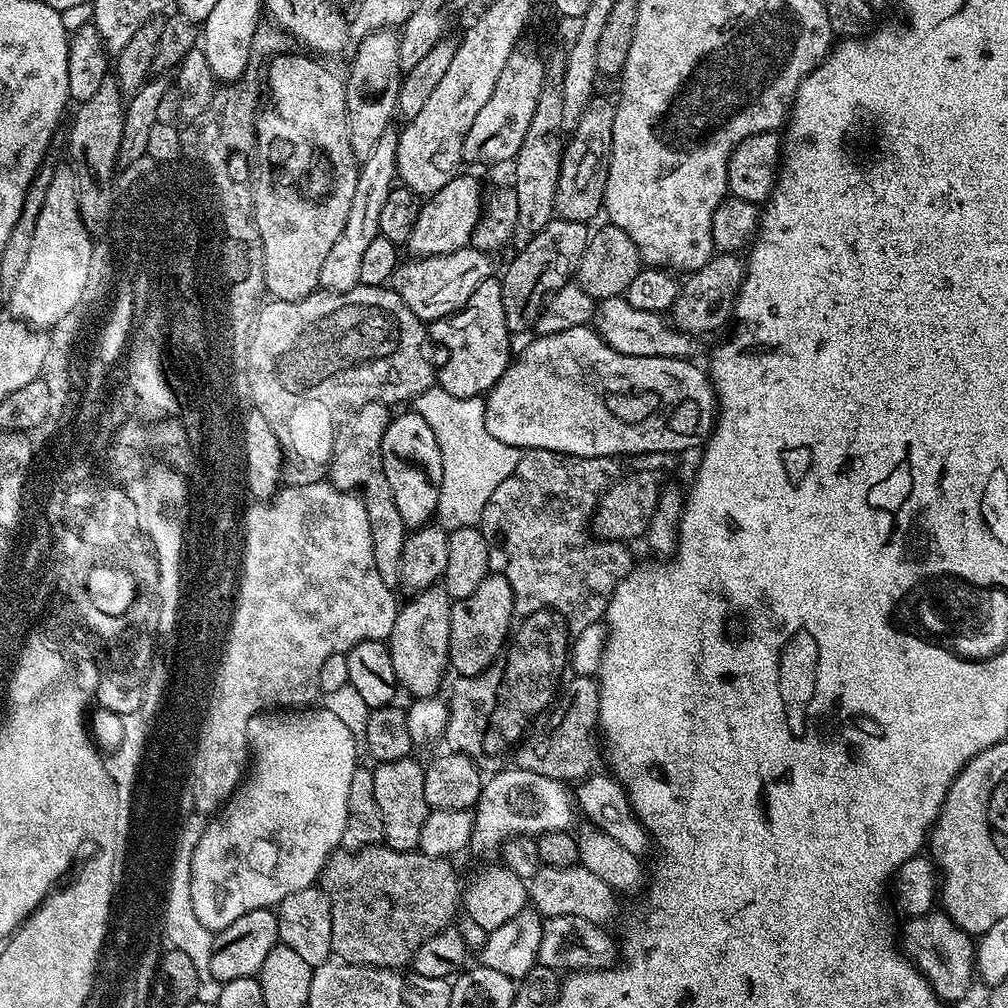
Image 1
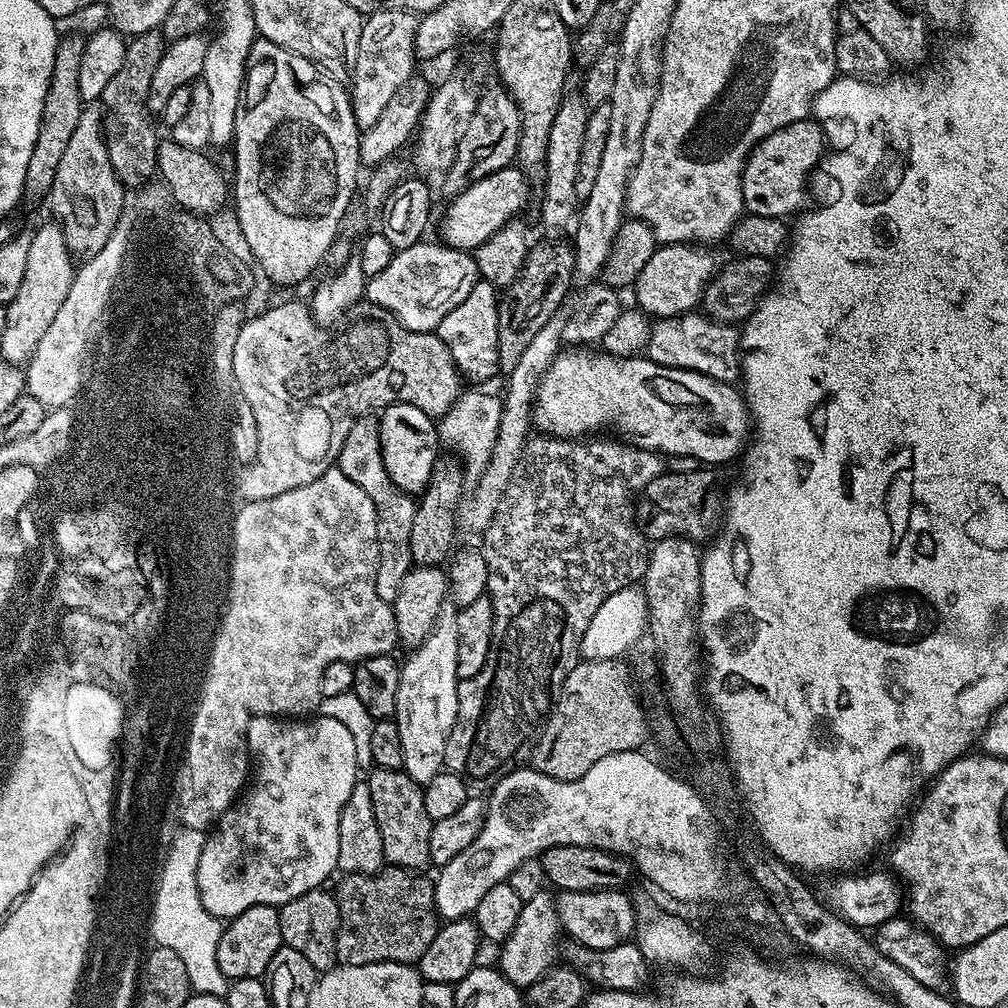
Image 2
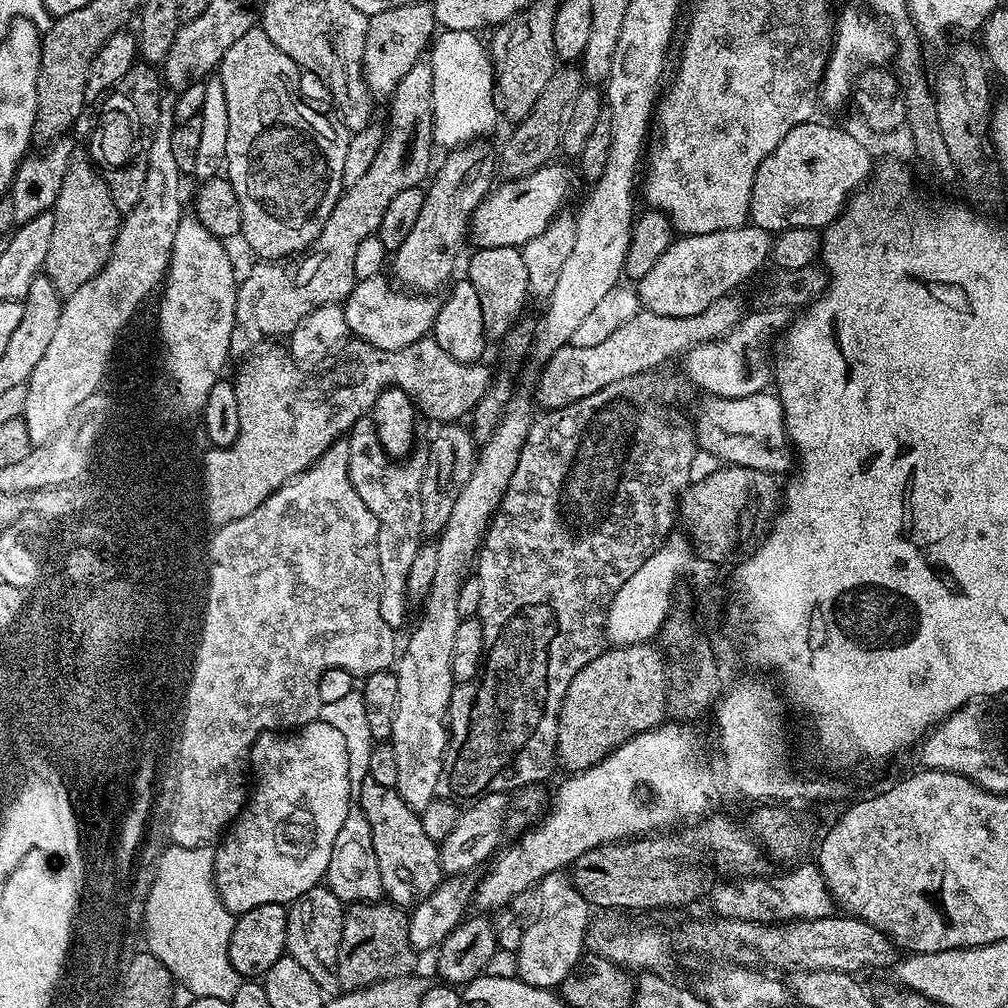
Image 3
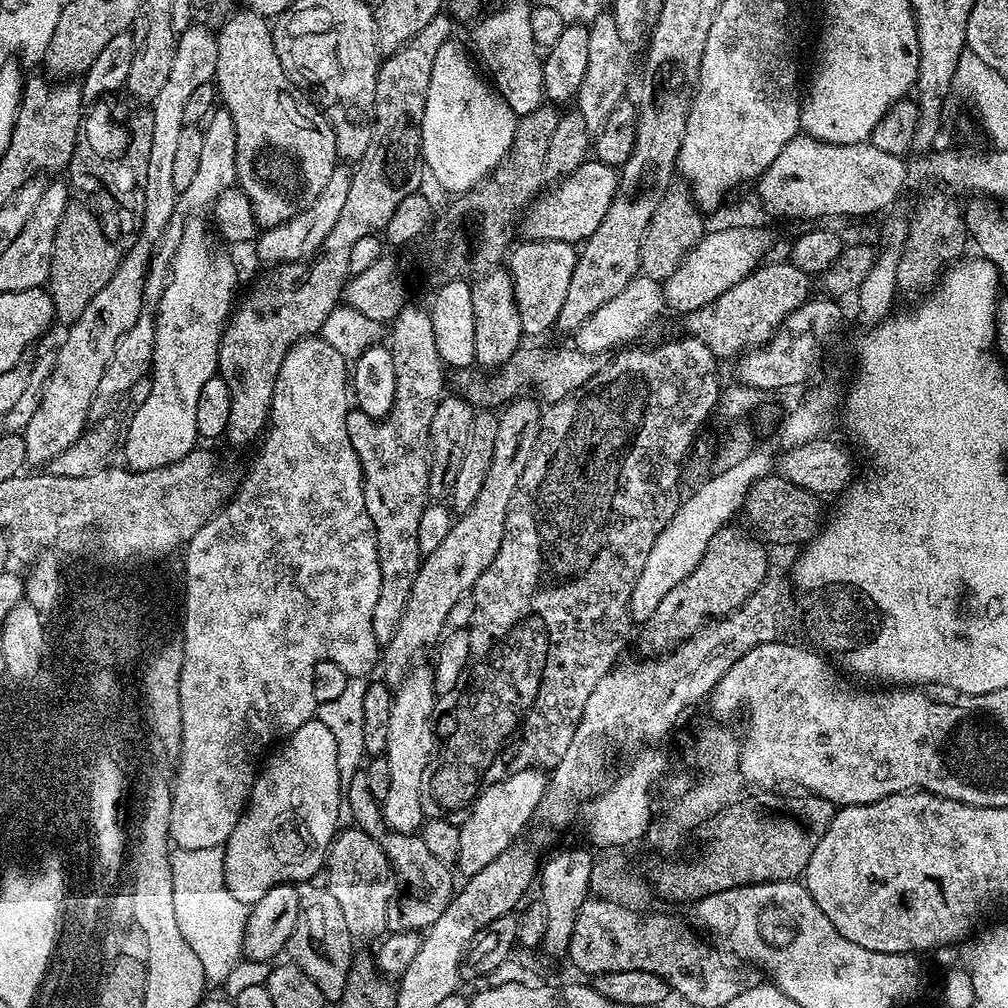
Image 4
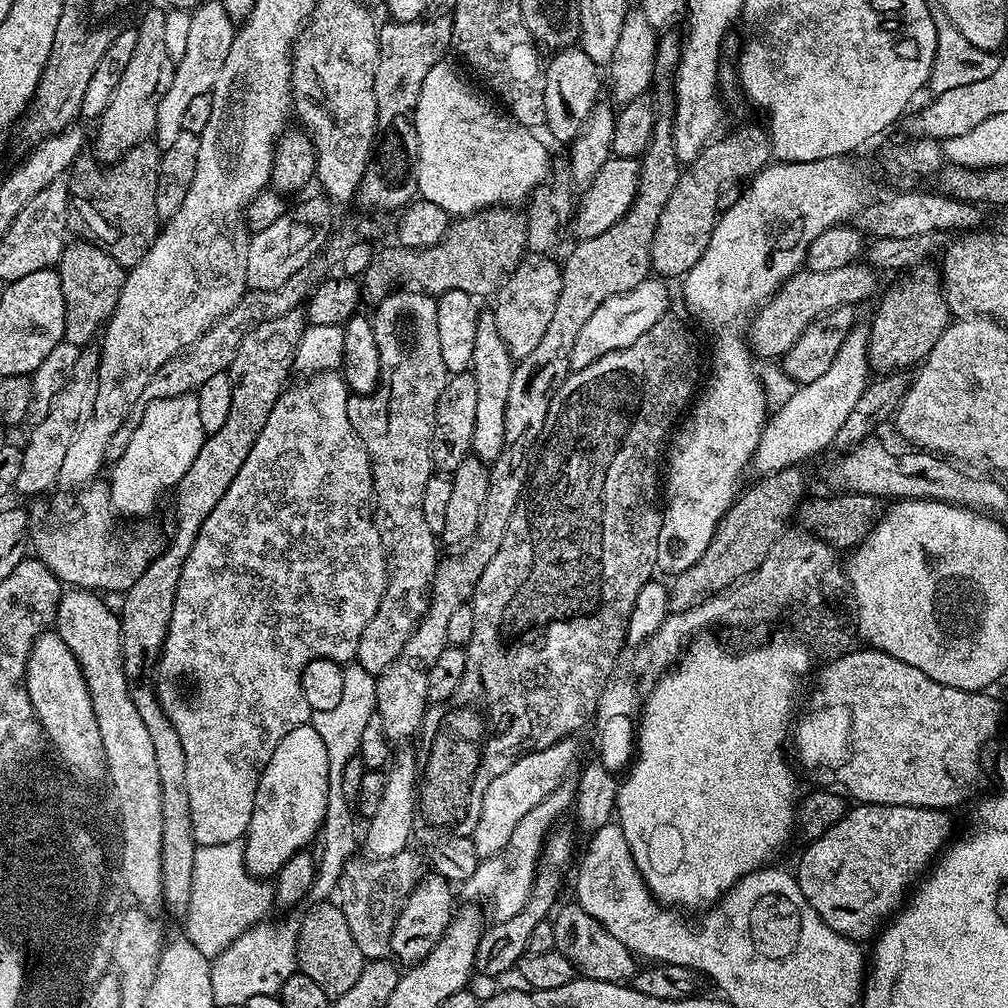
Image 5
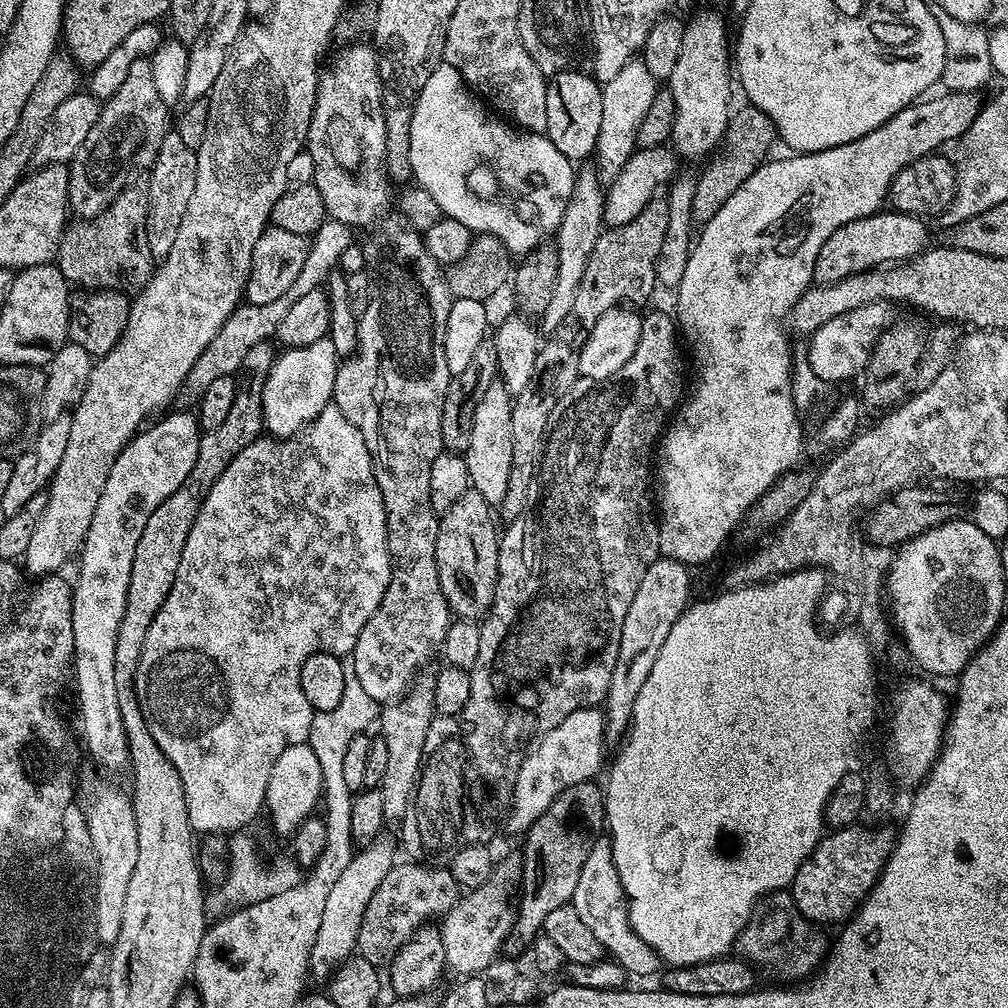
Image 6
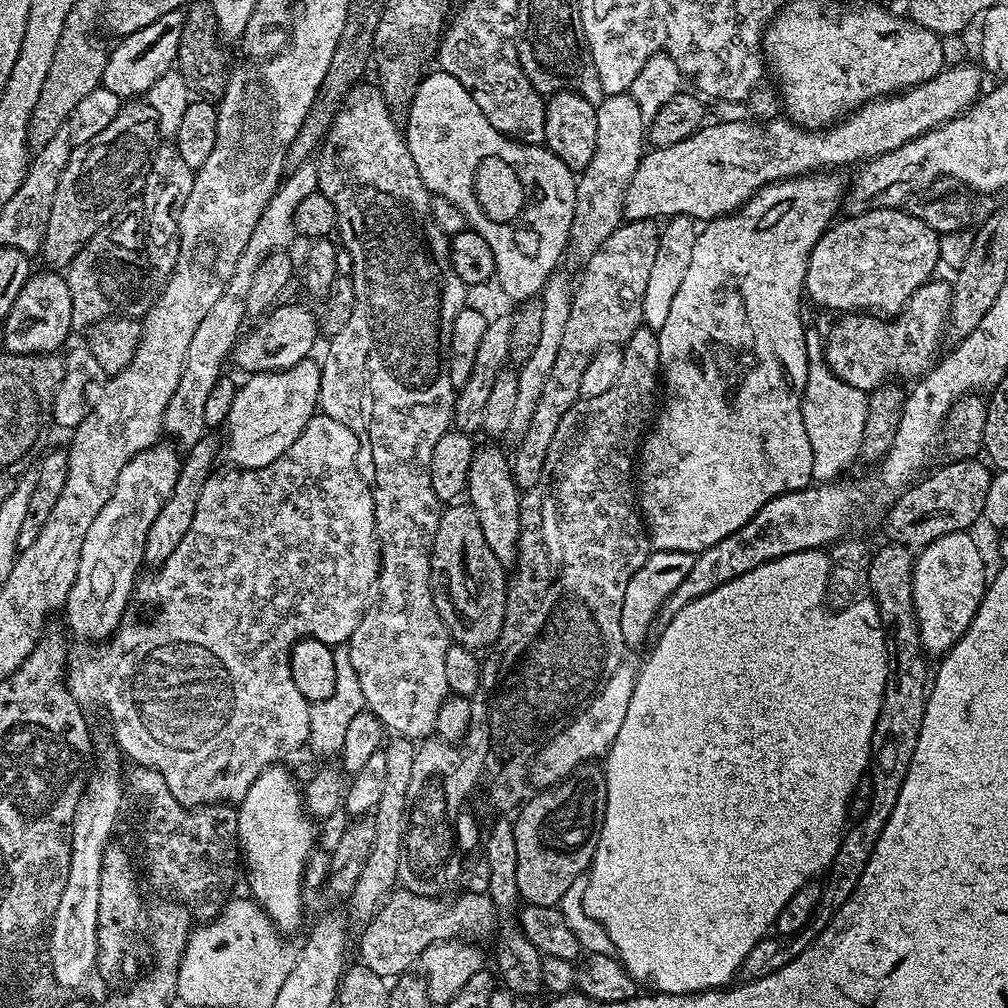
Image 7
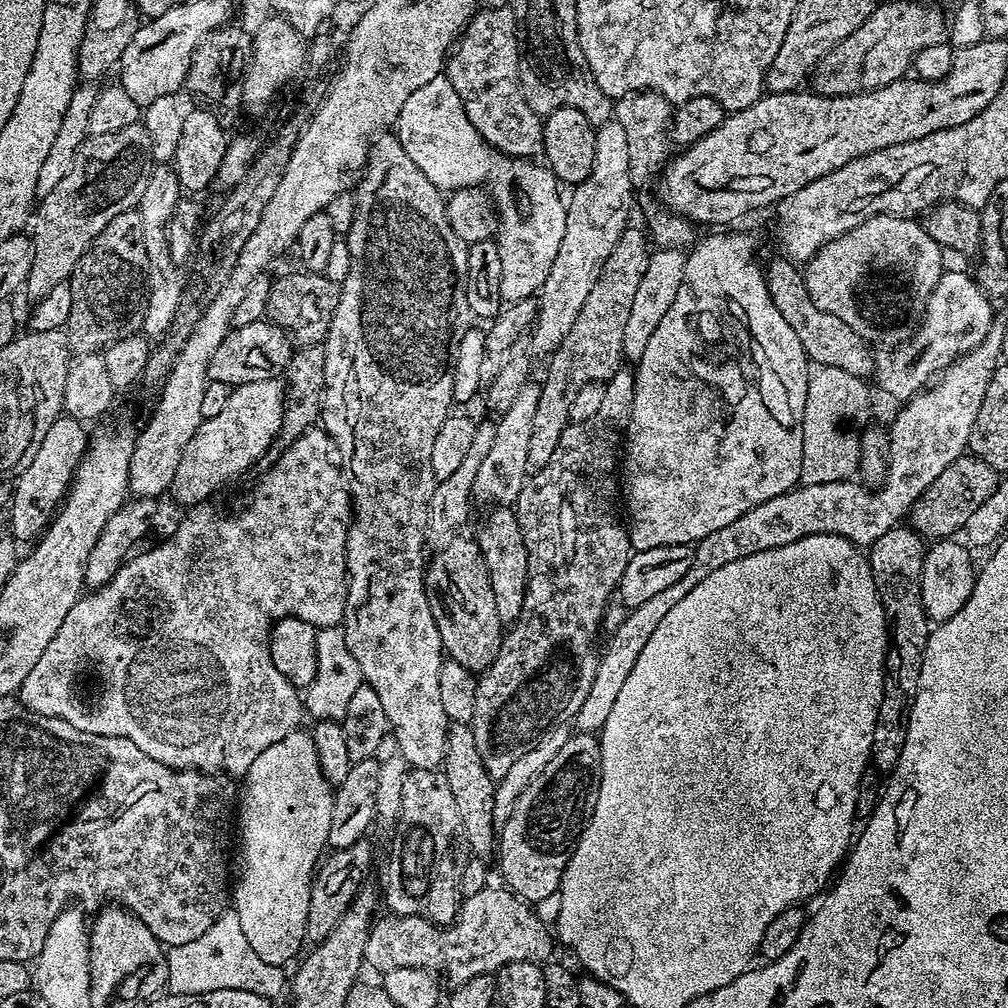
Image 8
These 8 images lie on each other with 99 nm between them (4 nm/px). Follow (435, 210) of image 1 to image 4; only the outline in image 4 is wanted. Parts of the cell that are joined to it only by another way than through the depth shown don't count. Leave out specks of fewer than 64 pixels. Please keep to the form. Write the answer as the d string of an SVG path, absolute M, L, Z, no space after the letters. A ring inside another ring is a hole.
M585 160L574 174L564 177L550 192L545 191L528 205L518 224L518 232L525 241L557 240L576 246L588 240L594 230L606 218L616 193L617 169L606 166L600 160Z

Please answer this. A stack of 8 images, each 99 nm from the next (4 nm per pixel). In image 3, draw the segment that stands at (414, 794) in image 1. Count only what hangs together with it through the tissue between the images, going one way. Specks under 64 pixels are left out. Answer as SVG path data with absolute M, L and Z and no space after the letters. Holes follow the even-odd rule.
M369 776L366 782L362 782L362 790L358 797L358 807L362 810L362 814L366 814L366 822L370 822L370 838L374 838L374 855L378 858L378 874L382 874L382 886L384 887L384 896L387 897L391 903L395 904L397 908L411 910L426 899L430 894L434 894L434 890L440 885L442 873L440 870L440 845L437 841L430 839L426 834L426 830L422 830L422 822L420 821L420 814L415 812L400 795L396 793L395 788L390 786L382 786L382 782L374 782L374 778Z

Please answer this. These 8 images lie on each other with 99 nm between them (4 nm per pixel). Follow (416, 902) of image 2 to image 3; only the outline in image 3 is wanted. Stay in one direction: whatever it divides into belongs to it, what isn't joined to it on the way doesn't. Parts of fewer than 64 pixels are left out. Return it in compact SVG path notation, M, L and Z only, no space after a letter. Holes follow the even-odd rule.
M391 902L354 904L345 911L342 946L338 946L338 982L344 992L358 991L380 980L409 975L418 953L408 941L408 916L405 909Z

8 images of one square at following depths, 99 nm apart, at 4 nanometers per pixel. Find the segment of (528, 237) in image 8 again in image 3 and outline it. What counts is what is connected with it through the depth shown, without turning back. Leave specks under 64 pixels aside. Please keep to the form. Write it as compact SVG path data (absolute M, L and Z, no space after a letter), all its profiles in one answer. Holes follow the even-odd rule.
M449 28L443 29L433 39L430 45L430 63L432 66L432 73L434 74L434 106L432 107L432 143L437 149L444 148L443 150L455 150L463 145L470 144L479 141L480 136L484 136L492 127L496 124L496 104L498 108L498 93L496 91L496 81L494 79L494 73L492 70L492 57L490 55L489 49L480 41L481 37L474 32L467 32L466 30L450 30Z

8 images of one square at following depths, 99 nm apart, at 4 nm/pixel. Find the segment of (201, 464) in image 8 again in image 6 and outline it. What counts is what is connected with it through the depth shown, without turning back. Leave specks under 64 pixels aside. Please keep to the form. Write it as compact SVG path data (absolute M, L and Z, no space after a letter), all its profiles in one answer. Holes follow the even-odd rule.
M330 339L310 342L310 346L298 346L297 348L284 348L273 359L272 368L267 376L263 377L261 388L258 388L260 409L264 415L264 429L269 437L283 438L293 436L309 424L324 408L332 404L332 391L334 390L334 378L338 367L338 357L334 350L334 342Z

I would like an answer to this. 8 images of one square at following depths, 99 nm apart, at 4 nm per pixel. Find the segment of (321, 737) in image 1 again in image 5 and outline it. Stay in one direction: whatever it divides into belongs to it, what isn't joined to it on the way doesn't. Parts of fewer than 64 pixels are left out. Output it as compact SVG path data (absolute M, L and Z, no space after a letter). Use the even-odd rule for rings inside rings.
M311 723L298 726L294 730L290 730L290 734L286 734L286 738L282 738L282 742L278 742L278 746L274 749L274 754L270 754L270 762L266 762L266 770L262 770L262 778L258 782L258 794L254 794L254 810L250 814L250 826L246 835L243 837L245 866L252 876L257 878L272 878L280 871L280 867L286 862L290 862L290 858L294 858L294 854L305 851L309 847L308 843L317 839L321 826L324 824L324 815L326 814L326 804L328 802L328 759L326 758L326 745L322 742L318 730L314 730Z

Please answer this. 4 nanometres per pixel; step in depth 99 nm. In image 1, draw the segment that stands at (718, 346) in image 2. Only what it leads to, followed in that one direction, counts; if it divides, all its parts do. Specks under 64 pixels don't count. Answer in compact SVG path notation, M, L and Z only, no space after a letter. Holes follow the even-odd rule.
M623 295L599 301L594 313L596 333L618 354L630 354L634 358L678 358L687 360L693 354L697 341L669 322L661 313L638 310Z

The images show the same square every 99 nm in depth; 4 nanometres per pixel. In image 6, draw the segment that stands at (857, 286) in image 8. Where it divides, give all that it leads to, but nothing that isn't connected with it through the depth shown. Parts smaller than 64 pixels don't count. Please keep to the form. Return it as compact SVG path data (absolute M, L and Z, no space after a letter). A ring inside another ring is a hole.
M881 210L873 216L838 226L838 230L826 238L822 250L818 250L813 281L816 284L833 284L842 278L856 276L859 272L869 272L872 268L888 266L893 262L908 262L919 257L929 243L928 228L924 224L927 223L921 217L910 216L907 212Z

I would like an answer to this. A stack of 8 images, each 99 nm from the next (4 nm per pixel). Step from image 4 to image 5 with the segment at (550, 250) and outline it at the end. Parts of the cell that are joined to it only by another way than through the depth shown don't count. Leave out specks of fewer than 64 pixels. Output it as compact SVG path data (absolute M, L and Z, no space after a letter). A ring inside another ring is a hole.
M529 253L522 259L515 271L511 273L506 281L502 283L500 289L494 296L495 306L492 306L492 313L495 322L498 323L498 332L510 349L513 359L519 360L530 354L531 351L542 342L542 337L546 334L546 329L550 326L551 316L554 315L558 298L561 297L561 265L552 260L553 257L541 255L539 253Z

